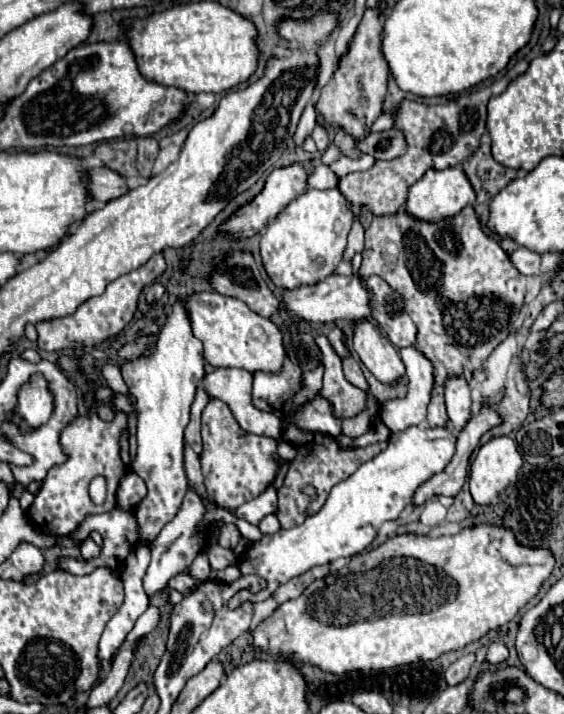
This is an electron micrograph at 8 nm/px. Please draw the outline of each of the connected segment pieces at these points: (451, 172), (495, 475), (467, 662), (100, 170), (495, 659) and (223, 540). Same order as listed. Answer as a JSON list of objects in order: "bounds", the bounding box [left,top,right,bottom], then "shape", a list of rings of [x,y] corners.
[{"bounds":[403,168,475,224],"shape":[[[447,168],[441,172],[437,172],[437,170],[425,172],[425,176],[409,188],[407,202],[403,208],[411,218],[415,218],[419,222],[435,224],[435,222],[443,222],[447,218],[455,218],[467,204],[473,204],[473,202],[475,202],[475,192],[473,192],[465,172],[457,170],[457,168]]]},{"bounds":[469,438,523,506],"shape":[[[493,438],[483,444],[471,464],[469,490],[479,506],[499,504],[509,484],[517,482],[523,458],[511,438]]]},{"bounds":[445,654,475,686],"shape":[[[467,654],[467,656],[461,656],[457,662],[453,662],[447,670],[445,670],[445,680],[449,686],[457,686],[459,682],[463,682],[471,670],[475,666],[475,654]]]},{"bounds":[89,166,129,202],"shape":[[[107,166],[89,168],[89,178],[91,178],[89,192],[99,202],[109,202],[109,200],[121,198],[129,192],[125,178]]]},{"bounds":[485,642,509,666],"shape":[[[493,642],[489,646],[489,650],[487,650],[487,658],[485,660],[489,664],[497,666],[497,664],[503,664],[507,658],[509,658],[509,648],[505,644],[501,644],[501,642]]]},{"bounds":[219,526,241,548],"shape":[[[223,526],[221,528],[221,538],[219,538],[219,544],[223,546],[223,548],[235,548],[239,542],[241,542],[241,532],[239,532],[239,528],[237,526]]]}]

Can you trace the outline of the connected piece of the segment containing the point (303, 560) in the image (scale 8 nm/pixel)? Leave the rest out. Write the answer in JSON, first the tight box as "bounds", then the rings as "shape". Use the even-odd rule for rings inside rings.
{"bounds":[239,426,457,598],"shape":[[[411,426],[403,432],[391,434],[387,450],[361,464],[357,472],[339,482],[331,490],[331,498],[321,512],[309,516],[301,526],[279,530],[277,534],[263,536],[259,542],[253,542],[239,558],[241,574],[245,576],[255,572],[257,576],[265,578],[267,588],[263,598],[269,598],[281,584],[299,574],[305,574],[315,566],[329,564],[335,558],[351,558],[363,552],[377,536],[379,526],[387,520],[397,520],[401,510],[411,504],[417,486],[421,486],[429,476],[441,472],[449,464],[455,454],[455,442],[457,436],[447,426]]]}

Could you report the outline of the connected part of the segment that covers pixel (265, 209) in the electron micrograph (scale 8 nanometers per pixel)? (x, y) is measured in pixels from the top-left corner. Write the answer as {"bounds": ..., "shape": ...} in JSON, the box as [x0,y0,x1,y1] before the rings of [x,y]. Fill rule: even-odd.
{"bounds":[221,164,307,236],"shape":[[[301,164],[273,170],[273,172],[269,174],[269,178],[267,178],[267,184],[265,184],[263,192],[261,192],[253,202],[241,206],[241,208],[221,226],[221,230],[227,230],[229,236],[235,236],[235,234],[253,236],[253,234],[261,232],[261,230],[267,226],[269,218],[273,218],[275,214],[279,214],[279,212],[285,208],[285,204],[289,204],[293,198],[297,198],[297,196],[307,188],[305,180],[307,180],[307,172],[305,172],[305,168],[303,168]]]}

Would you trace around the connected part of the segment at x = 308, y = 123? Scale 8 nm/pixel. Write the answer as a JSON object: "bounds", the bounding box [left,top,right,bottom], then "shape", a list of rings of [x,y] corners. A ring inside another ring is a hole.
{"bounds":[295,102,317,148],"shape":[[[309,102],[309,104],[305,106],[305,110],[303,110],[303,116],[301,116],[299,126],[297,126],[297,132],[295,132],[295,146],[297,146],[297,148],[303,146],[305,138],[313,132],[315,124],[317,124],[317,112],[315,112],[313,102]]]}

